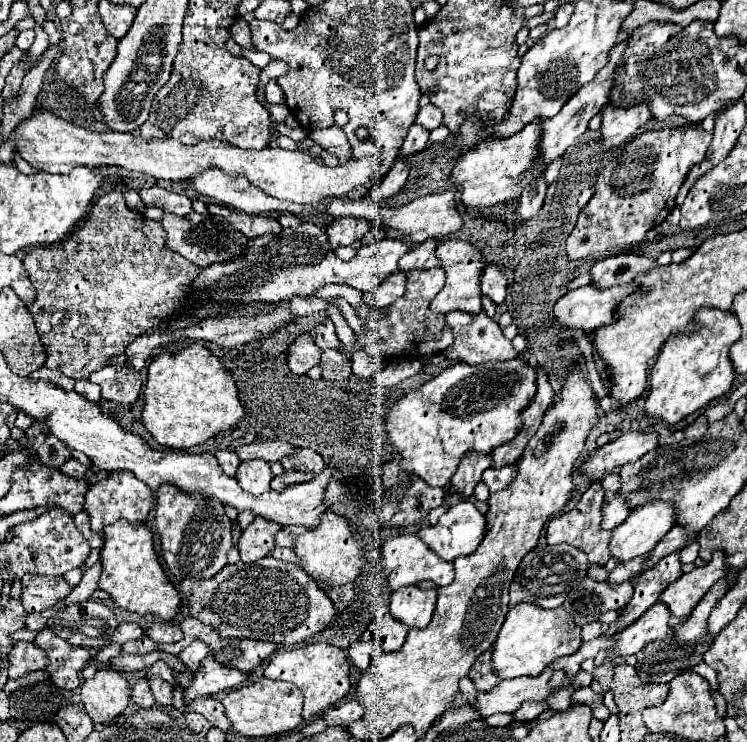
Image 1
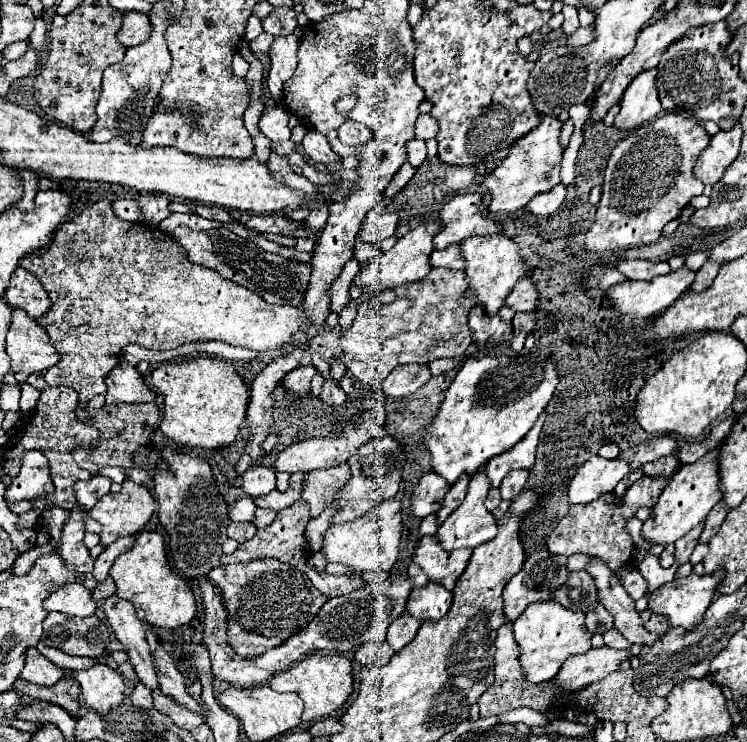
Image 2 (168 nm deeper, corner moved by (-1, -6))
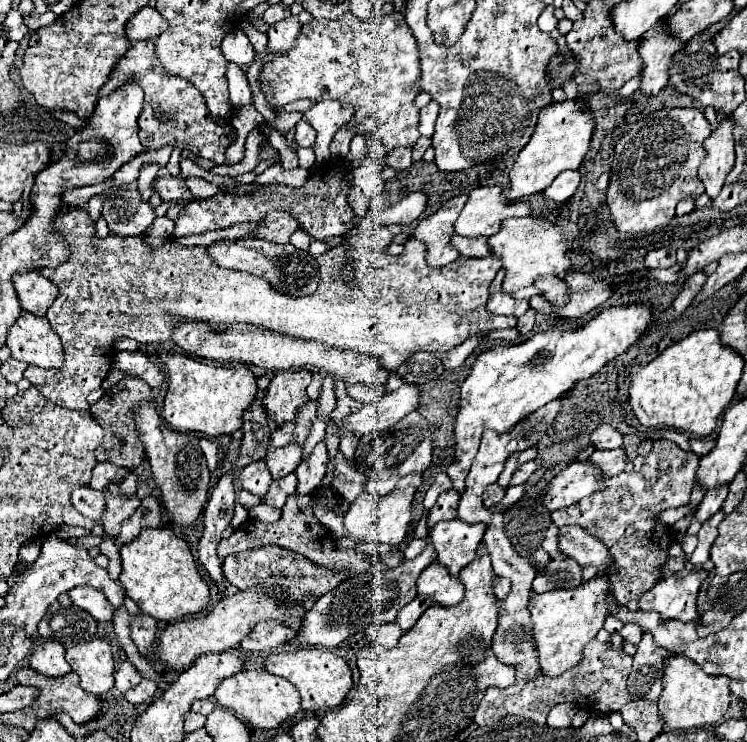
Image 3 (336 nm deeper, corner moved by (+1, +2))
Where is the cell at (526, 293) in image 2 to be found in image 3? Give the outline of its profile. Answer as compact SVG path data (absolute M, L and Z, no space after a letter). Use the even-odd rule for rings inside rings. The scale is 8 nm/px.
M543 276L541 280L537 280L535 286L541 288L545 292L543 294L545 300L555 304L555 306L563 306L569 300L569 296L571 296L571 290L565 284L565 280L561 280L557 276Z

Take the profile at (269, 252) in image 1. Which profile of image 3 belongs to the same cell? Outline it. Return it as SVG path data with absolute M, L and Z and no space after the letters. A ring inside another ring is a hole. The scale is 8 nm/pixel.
M467 194L451 198L435 214L423 218L419 226L413 230L411 236L427 244L429 266L445 266L461 256L455 248L451 248L451 238L455 234L455 220L459 218L467 198L469 198Z

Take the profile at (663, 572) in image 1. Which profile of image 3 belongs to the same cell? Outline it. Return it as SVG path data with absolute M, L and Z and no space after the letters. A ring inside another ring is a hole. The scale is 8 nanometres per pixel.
M723 484L723 486L719 486L719 488L707 490L707 494L705 494L703 502L699 504L695 516L697 516L701 522L705 522L709 516L713 516L713 514L721 508L721 504L723 504L725 498L727 498L727 492L729 492L729 484Z

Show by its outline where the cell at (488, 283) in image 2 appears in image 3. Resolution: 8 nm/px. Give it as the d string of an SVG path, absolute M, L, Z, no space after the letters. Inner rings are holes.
M509 218L505 220L503 228L499 234L489 236L489 246L493 254L501 256L503 260L503 270L507 272L503 280L503 292L517 292L519 288L531 286L539 276L553 274L553 276L565 276L573 264L571 264L571 244L567 236L561 232L561 228L547 218Z

